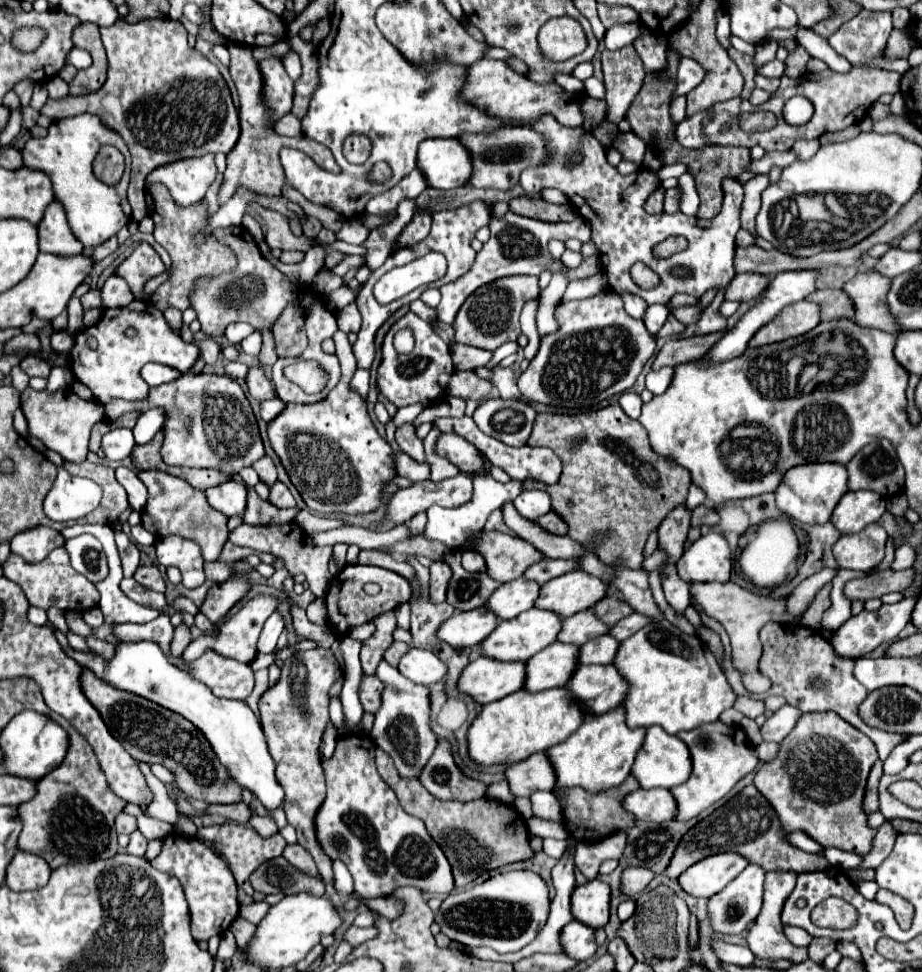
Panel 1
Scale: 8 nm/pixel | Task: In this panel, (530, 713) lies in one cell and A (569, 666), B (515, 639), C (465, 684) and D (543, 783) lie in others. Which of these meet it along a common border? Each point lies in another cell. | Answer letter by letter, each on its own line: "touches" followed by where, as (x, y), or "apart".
A: touches (543, 690)
B: apart
C: touches (501, 698)
D: touches (526, 757)

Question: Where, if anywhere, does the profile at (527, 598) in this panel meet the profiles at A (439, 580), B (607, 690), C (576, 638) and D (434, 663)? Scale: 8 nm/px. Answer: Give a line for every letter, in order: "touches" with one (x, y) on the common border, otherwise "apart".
A: apart
B: apart
C: apart
D: apart

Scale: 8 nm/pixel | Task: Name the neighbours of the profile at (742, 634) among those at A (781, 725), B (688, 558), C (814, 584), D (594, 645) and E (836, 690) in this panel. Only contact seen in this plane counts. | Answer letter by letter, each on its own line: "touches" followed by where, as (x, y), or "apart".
A: apart
B: touches (709, 581)
C: touches (786, 610)
D: apart
E: touches (760, 656)

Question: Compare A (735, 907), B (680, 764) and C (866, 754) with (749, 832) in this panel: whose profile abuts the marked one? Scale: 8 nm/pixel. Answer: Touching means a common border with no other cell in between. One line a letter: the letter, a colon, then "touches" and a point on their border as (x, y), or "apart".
A: touches (758, 865)
B: apart
C: touches (771, 806)

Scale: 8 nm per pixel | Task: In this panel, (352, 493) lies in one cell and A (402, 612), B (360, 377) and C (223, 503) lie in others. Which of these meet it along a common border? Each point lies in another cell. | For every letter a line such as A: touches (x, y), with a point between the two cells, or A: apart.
A: apart
B: touches (354, 389)
C: apart

